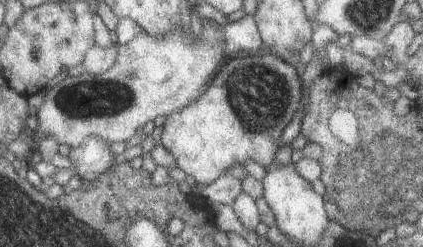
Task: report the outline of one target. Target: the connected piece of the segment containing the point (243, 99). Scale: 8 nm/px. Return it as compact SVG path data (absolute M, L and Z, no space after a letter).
M265 51L229 59L201 95L166 116L158 144L200 187L245 161L265 168L279 149L281 132L299 107L301 90L296 69Z

